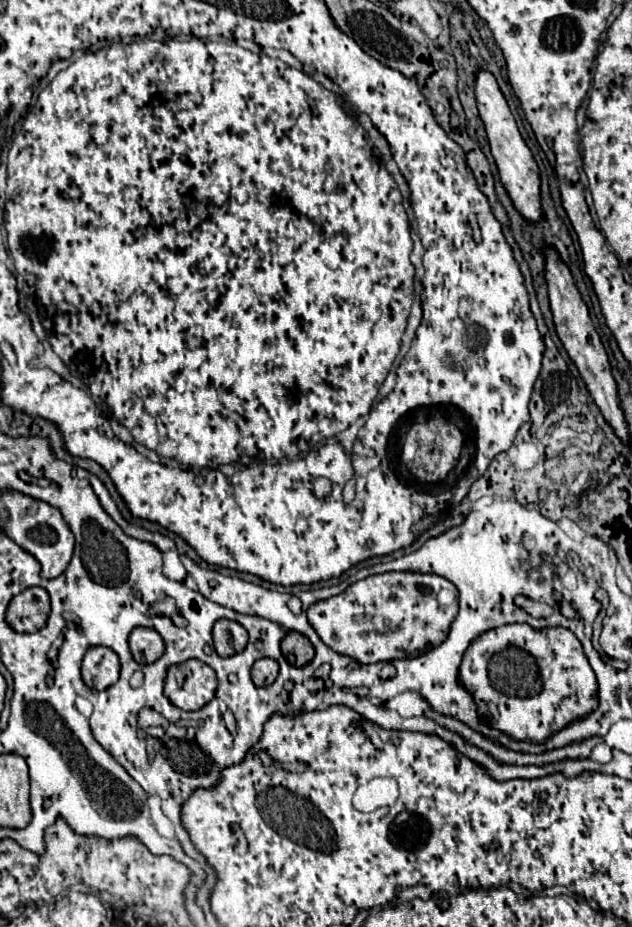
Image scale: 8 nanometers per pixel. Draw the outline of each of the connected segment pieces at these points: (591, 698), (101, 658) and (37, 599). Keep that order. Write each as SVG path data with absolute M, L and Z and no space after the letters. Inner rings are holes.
M505 624L493 628L483 636L479 636L477 640L473 640L473 644L467 648L459 668L459 678L463 686L473 694L479 714L485 716L495 728L503 730L515 740L545 742L547 736L561 730L569 722L587 716L597 706L595 672L591 670L579 640L567 628L533 630L529 624ZM507 646L519 646L535 658L543 682L541 692L537 696L529 698L505 696L489 684L487 664L491 656L499 652L497 648L507 648Z
M93 646L83 658L81 674L89 688L105 690L119 680L119 656L111 648Z
M27 588L7 608L7 624L17 632L37 632L49 616L49 594L43 588Z

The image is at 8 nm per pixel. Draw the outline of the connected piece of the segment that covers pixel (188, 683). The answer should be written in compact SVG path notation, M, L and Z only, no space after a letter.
M185 660L167 670L165 696L181 710L203 708L217 690L217 678L211 666L201 660Z

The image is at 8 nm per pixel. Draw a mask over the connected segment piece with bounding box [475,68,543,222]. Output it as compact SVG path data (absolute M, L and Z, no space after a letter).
M483 68L477 70L475 76L475 100L477 100L477 110L479 116L485 124L485 132L489 138L489 146L491 146L491 154L495 158L495 164L499 168L499 176L501 182L505 186L505 190L509 192L515 208L531 222L541 220L543 212L541 212L541 202L539 202L539 170L537 164L531 156L531 150L527 148L527 144L523 142L515 118L507 106L507 100L503 98L499 84L495 80L495 76Z

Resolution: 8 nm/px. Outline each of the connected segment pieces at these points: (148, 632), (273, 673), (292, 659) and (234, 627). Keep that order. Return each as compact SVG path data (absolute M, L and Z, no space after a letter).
M139 626L129 636L129 648L131 648L135 662L149 664L149 662L155 662L163 654L165 644L159 632L155 632L153 628Z
M261 658L251 668L251 678L255 686L269 686L279 674L279 664L273 658Z
M293 630L283 638L281 652L283 652L285 660L293 666L305 666L307 662L311 662L313 654L315 654L309 638L299 632L293 632Z
M217 620L213 626L213 644L219 656L233 656L247 646L247 630L235 620Z

